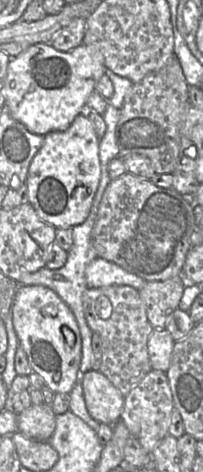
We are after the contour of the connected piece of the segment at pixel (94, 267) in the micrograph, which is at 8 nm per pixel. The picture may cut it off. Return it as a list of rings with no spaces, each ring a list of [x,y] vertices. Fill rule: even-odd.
[[[99,256],[87,265],[85,278],[89,288],[129,285],[140,290],[147,283],[145,279]]]

